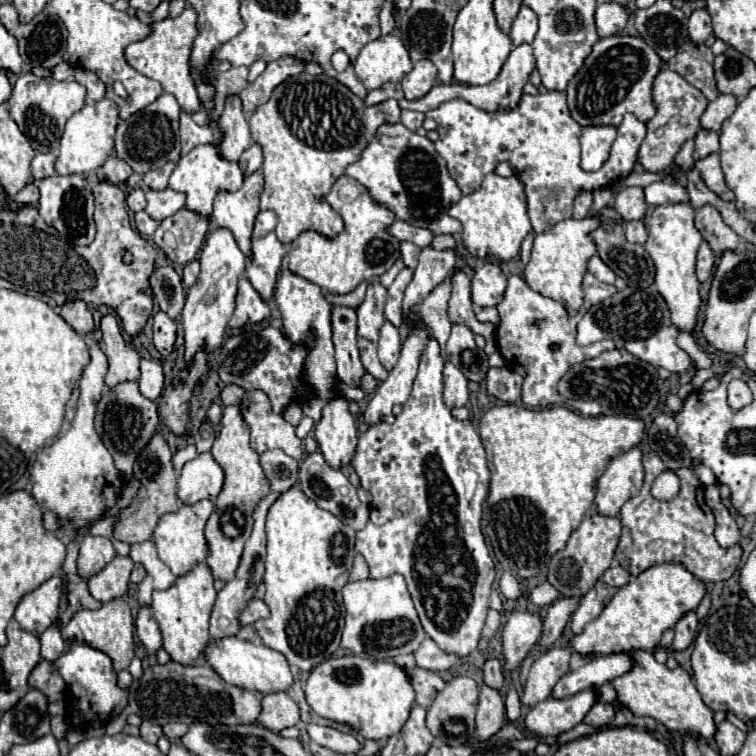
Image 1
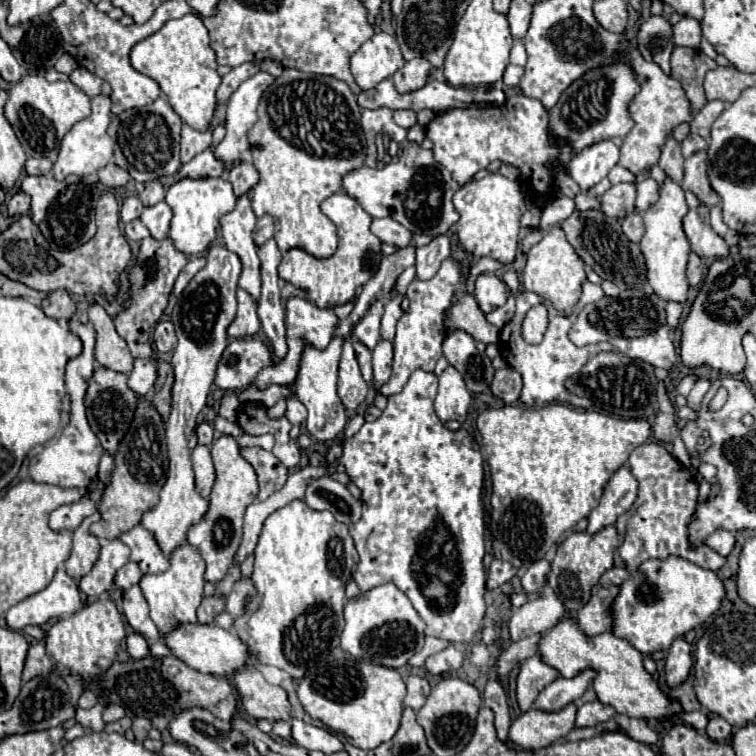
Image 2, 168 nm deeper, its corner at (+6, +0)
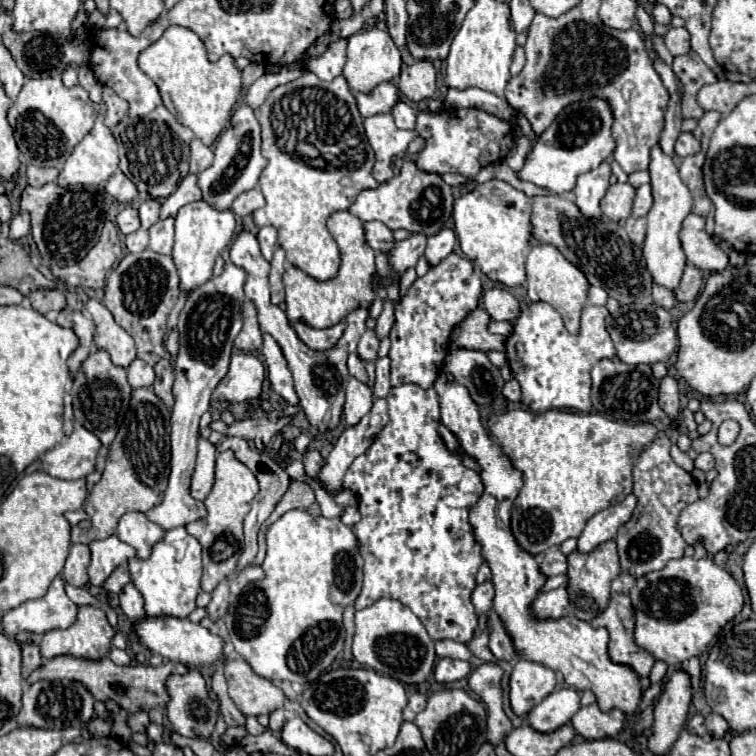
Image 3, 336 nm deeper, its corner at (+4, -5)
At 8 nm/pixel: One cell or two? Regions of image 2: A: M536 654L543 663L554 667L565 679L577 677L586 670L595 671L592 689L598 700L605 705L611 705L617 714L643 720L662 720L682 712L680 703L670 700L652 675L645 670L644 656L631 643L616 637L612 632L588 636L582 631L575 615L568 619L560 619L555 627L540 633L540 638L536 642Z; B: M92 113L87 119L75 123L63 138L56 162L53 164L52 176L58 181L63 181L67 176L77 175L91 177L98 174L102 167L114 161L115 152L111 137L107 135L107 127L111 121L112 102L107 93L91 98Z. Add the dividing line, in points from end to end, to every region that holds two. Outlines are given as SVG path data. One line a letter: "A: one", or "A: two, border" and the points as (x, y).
A: one
B: one

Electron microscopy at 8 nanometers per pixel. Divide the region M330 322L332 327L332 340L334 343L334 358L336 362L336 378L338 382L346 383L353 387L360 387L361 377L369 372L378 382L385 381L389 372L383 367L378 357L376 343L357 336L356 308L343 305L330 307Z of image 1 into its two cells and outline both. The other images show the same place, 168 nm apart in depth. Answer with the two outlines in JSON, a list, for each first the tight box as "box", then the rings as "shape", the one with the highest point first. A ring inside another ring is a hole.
[{"box":[330,305,366,387],"shape":[[[343,305],[330,307],[332,340],[338,382],[360,387],[361,377],[366,369],[361,364],[357,336],[356,308]]]},{"box":[358,337,389,382],"shape":[[[358,337],[358,348],[360,352],[361,364],[366,369],[366,372],[371,373],[378,382],[385,381],[389,372],[383,367],[378,357],[378,348],[376,343],[372,343],[368,339]]]}]

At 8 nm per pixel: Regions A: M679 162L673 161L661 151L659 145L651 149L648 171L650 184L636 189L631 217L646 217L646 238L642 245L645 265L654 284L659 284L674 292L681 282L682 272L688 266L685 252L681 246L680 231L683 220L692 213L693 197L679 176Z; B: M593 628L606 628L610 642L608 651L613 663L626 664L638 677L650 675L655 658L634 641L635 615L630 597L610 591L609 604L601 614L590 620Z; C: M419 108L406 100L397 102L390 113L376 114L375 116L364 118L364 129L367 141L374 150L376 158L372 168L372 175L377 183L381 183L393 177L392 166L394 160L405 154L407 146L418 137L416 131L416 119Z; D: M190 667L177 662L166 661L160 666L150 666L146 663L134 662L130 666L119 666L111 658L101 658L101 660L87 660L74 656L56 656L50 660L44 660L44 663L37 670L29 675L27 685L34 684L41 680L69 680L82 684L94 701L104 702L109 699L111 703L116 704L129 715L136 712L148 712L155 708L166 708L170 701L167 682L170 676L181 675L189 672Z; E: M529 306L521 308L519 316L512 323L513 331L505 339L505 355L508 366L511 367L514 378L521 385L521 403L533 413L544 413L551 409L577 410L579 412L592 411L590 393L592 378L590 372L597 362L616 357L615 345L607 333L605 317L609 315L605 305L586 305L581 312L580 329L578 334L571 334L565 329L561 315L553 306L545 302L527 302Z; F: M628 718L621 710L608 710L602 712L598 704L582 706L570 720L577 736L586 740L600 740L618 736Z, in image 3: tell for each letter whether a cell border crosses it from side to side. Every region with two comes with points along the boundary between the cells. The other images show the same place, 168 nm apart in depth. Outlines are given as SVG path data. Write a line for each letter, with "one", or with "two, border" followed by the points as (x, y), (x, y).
A: two, border (650, 182), (652, 205), (646, 217)
B: one
C: two, border (389, 113), (392, 115), (394, 123), (400, 129), (415, 130)
D: one
E: one
F: one

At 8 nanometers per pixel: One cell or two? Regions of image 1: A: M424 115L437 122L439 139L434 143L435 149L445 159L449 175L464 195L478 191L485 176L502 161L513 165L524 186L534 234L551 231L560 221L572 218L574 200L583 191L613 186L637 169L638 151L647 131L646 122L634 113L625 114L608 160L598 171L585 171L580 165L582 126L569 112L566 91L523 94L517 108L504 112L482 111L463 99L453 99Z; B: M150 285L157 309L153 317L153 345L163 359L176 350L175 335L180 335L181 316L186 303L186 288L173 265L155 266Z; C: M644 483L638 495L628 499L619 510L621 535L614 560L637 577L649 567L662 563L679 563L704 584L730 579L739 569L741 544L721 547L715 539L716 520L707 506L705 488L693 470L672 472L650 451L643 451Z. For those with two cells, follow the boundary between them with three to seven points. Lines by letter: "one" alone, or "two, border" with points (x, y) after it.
A: one
B: two, border (157, 310), (159, 309), (164, 312), (171, 319), (180, 321)
C: two, border (667, 469), (650, 485), (650, 494), (658, 500), (676, 497), (679, 489), (676, 472)

